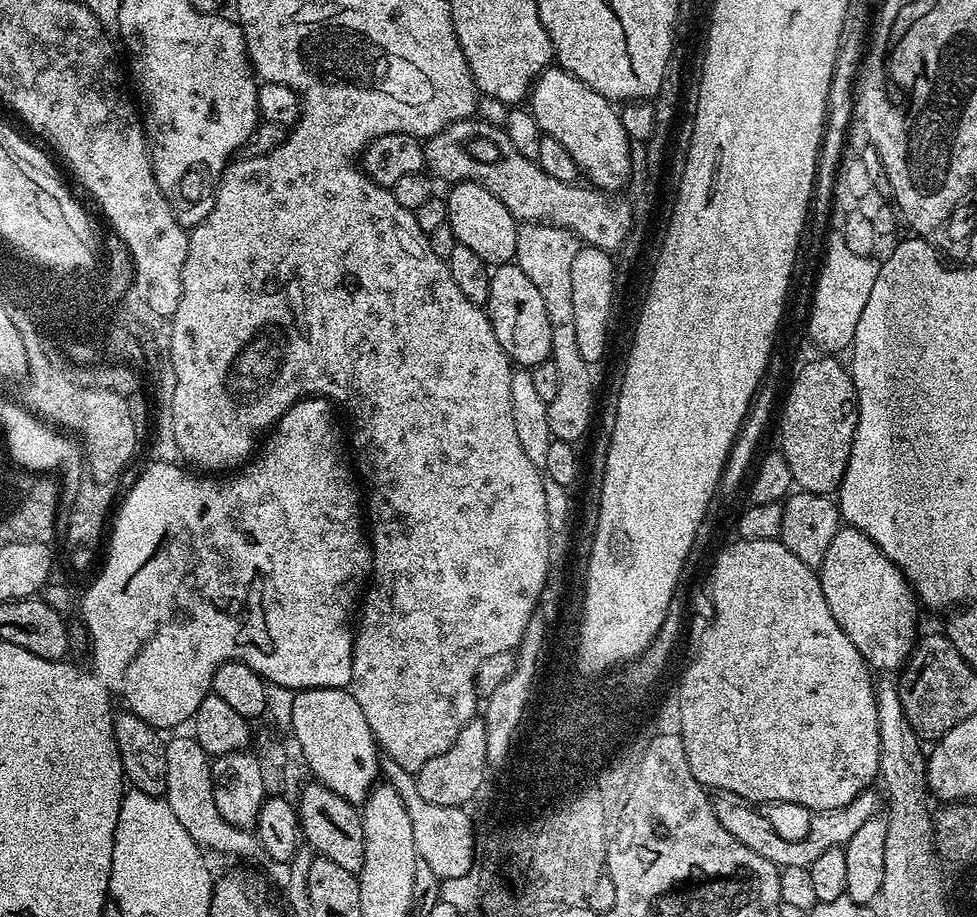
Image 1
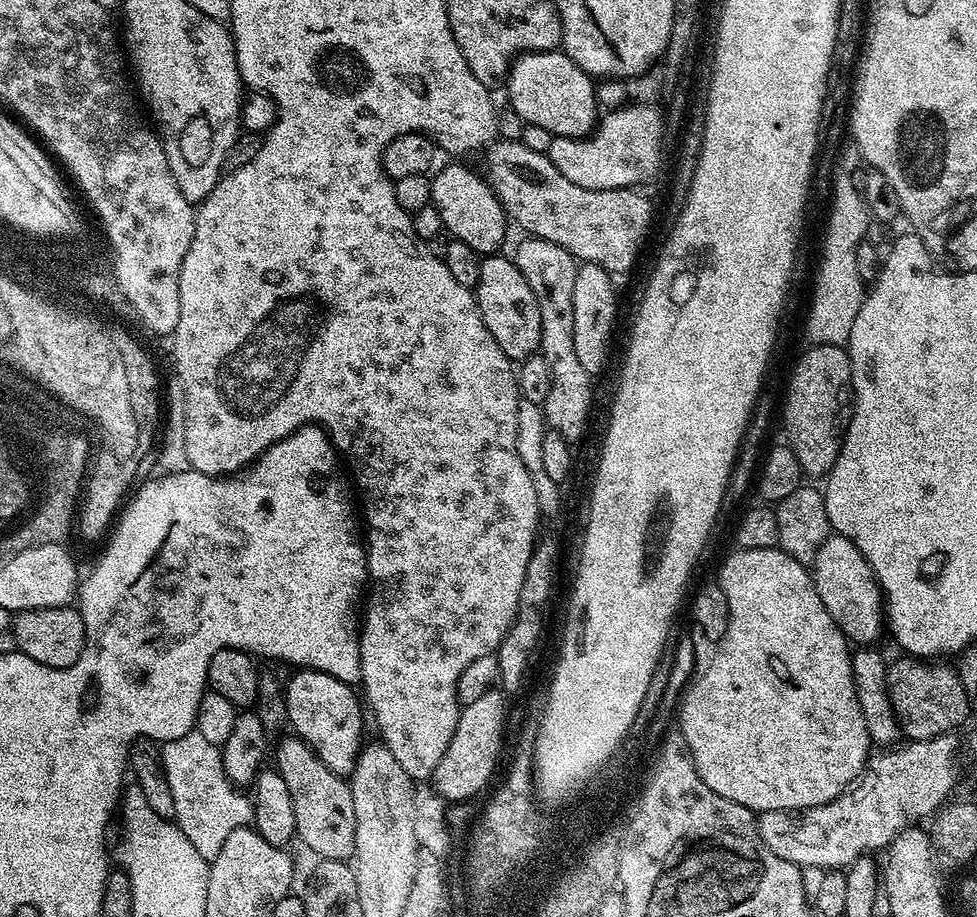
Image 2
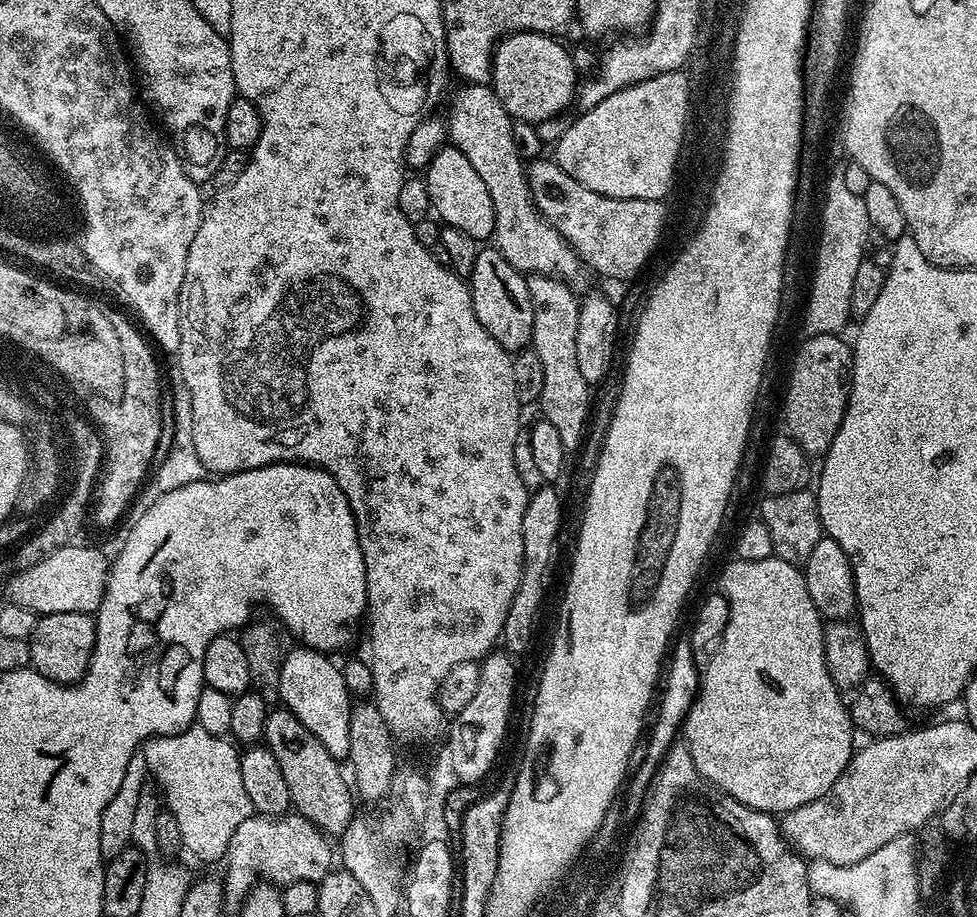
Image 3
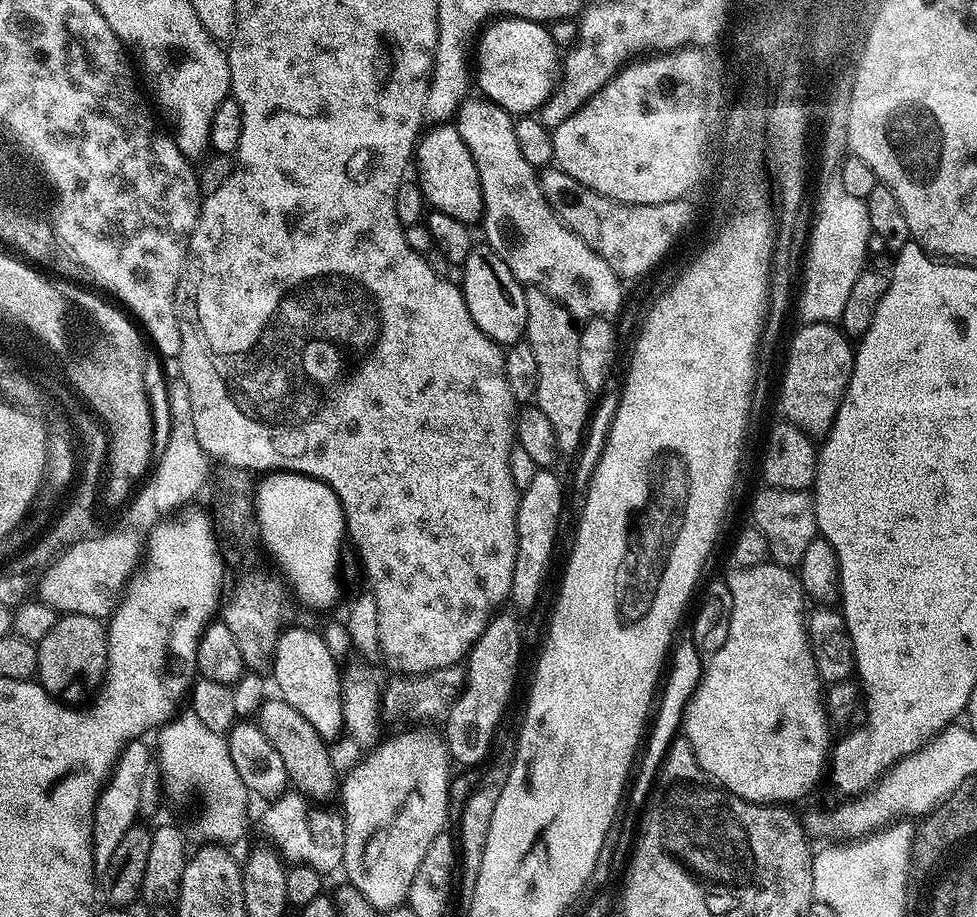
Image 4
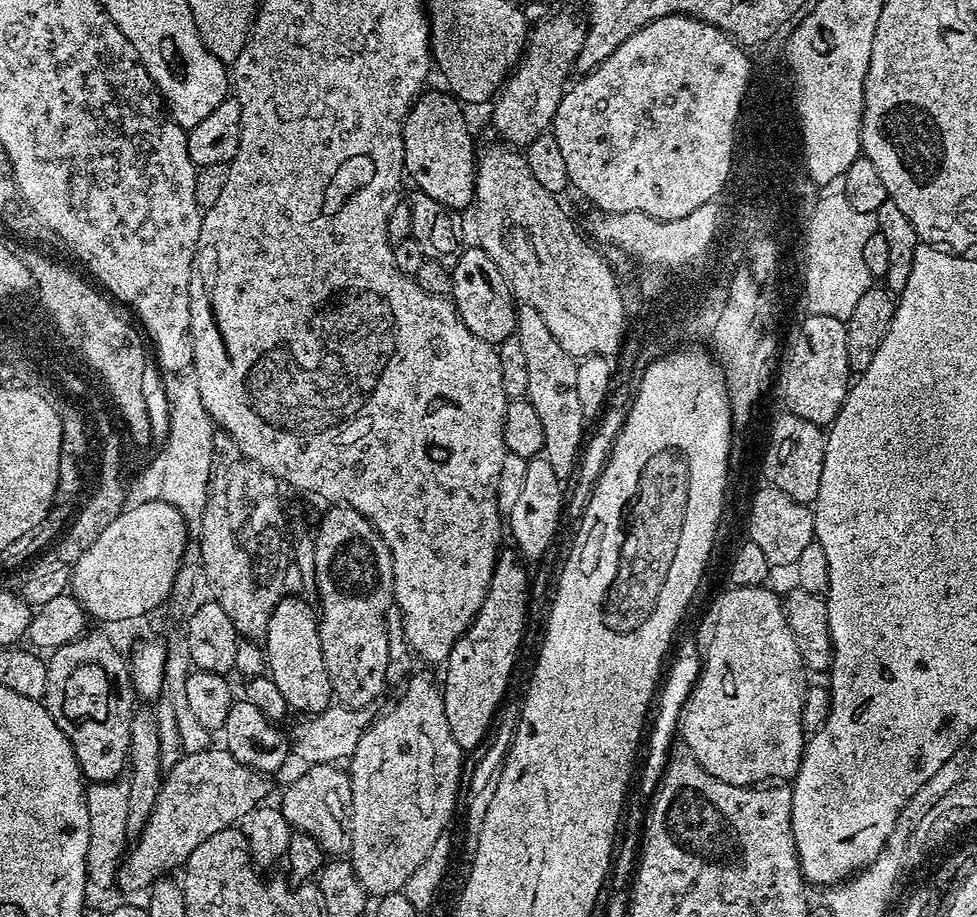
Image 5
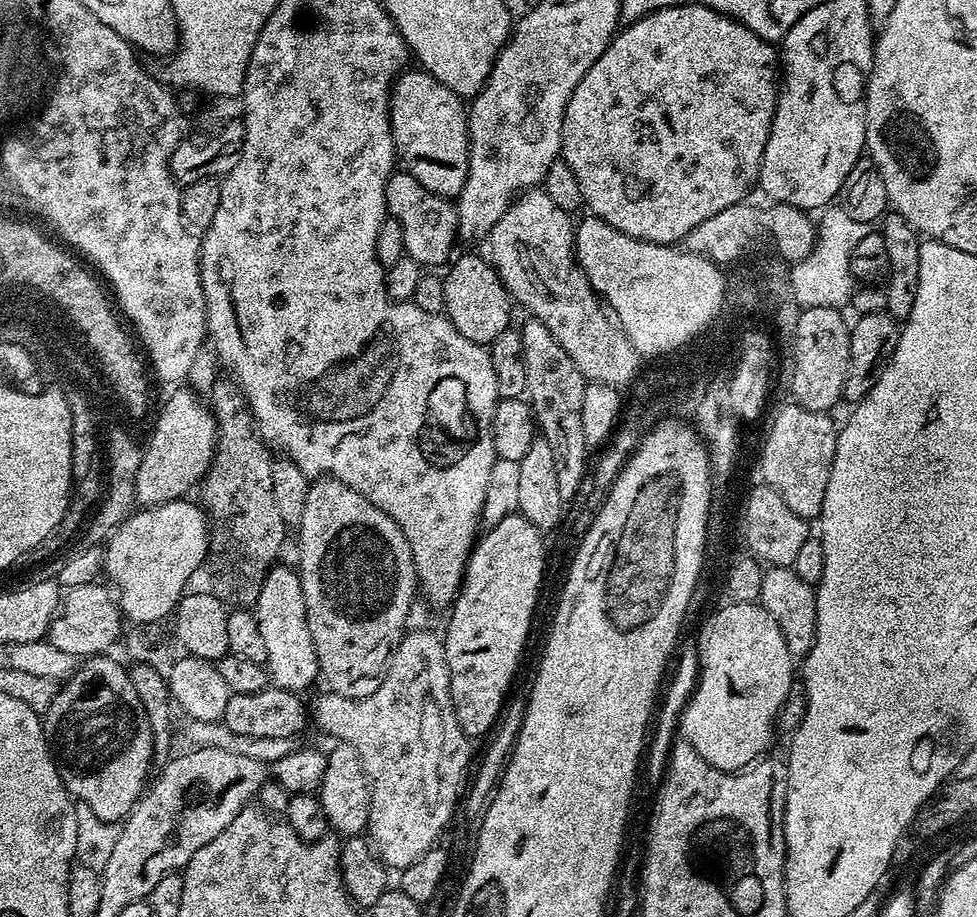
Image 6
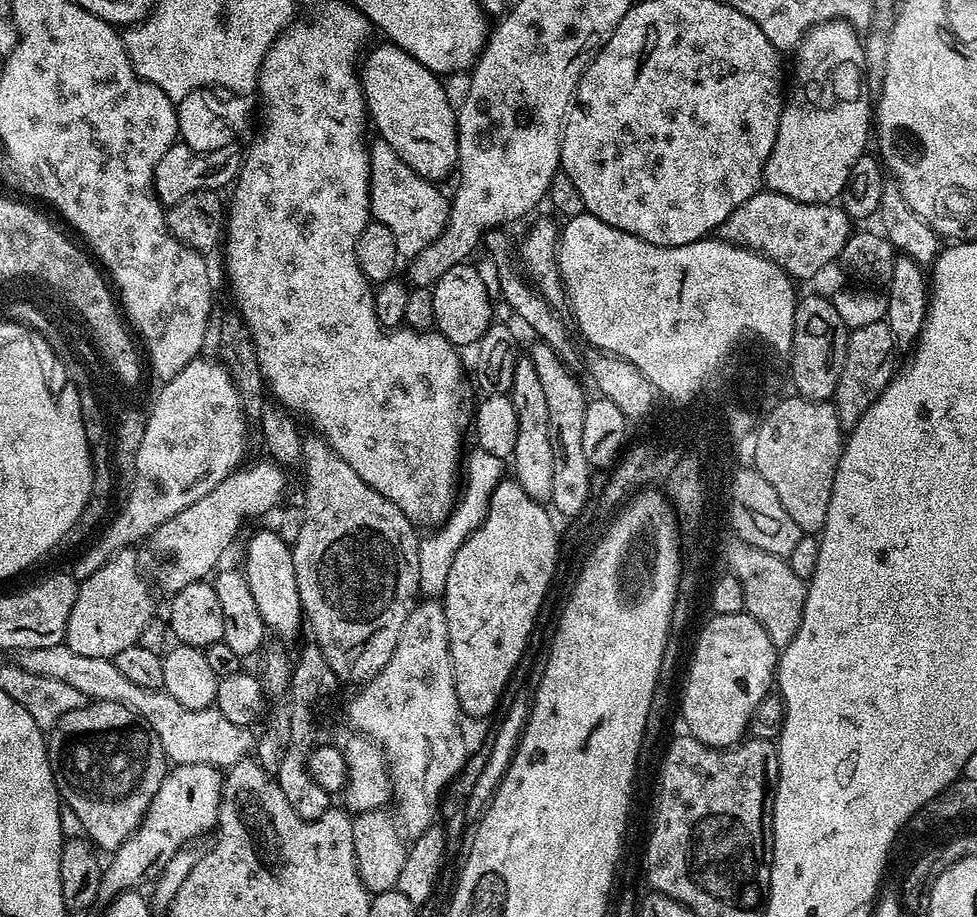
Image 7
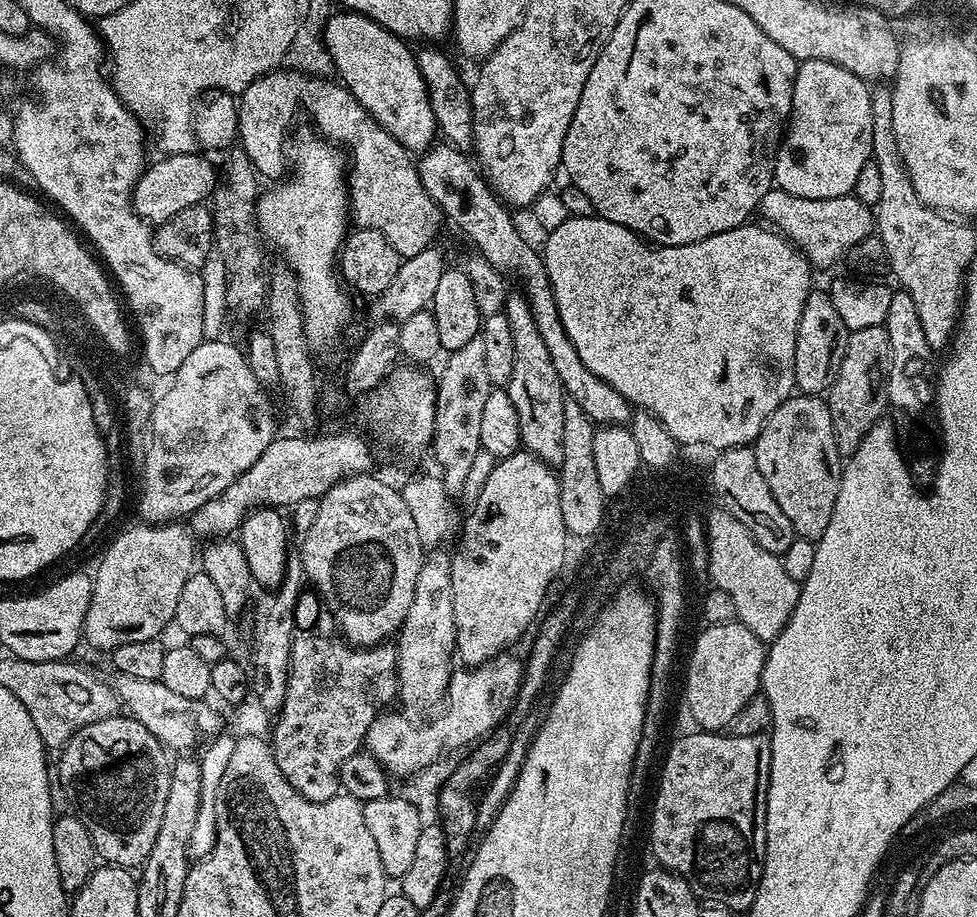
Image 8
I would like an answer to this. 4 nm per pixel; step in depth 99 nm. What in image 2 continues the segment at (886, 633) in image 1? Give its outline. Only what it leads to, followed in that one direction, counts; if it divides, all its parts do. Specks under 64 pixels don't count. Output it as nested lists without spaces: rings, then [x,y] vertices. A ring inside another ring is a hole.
[[[829,535],[827,542],[812,559],[810,575],[818,598],[822,598],[822,606],[826,606],[826,614],[834,618],[845,637],[856,646],[875,645],[880,631],[885,631],[886,613],[876,575],[870,570],[866,558],[862,558],[854,542],[850,542],[845,536]]]

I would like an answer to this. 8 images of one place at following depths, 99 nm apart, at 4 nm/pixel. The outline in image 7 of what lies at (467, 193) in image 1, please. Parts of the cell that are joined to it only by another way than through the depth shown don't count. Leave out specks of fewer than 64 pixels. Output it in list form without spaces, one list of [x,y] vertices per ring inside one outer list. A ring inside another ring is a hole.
[[[380,42],[377,48],[371,47],[363,57],[358,68],[360,87],[364,90],[364,103],[368,106],[368,115],[371,123],[376,123],[379,139],[384,140],[422,178],[433,182],[441,182],[448,175],[457,171],[460,159],[458,158],[458,134],[456,133],[456,113],[454,100],[448,97],[444,89],[445,81],[436,73],[431,72],[418,58],[406,54],[397,44]]]

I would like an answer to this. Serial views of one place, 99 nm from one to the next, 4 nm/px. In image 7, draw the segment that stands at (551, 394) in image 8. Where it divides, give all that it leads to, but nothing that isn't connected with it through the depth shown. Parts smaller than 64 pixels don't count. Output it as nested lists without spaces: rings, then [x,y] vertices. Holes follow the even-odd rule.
[[[522,358],[516,367],[514,374],[514,386],[511,390],[511,398],[514,402],[514,410],[518,414],[518,442],[514,442],[514,454],[510,457],[510,468],[514,473],[517,483],[530,494],[530,498],[541,502],[548,502],[552,499],[554,490],[554,466],[558,463],[556,446],[552,442],[552,431],[550,430],[550,413],[548,412],[546,397],[542,390],[542,382],[538,382],[538,370],[534,370],[534,362],[530,358]]]

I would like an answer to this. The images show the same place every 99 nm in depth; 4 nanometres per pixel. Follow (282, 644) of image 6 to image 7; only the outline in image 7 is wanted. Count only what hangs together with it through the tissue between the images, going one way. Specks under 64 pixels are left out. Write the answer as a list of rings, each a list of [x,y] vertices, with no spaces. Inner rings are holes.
[[[261,530],[248,540],[248,549],[244,552],[242,571],[246,582],[250,582],[250,594],[254,594],[254,603],[262,613],[262,622],[269,633],[277,636],[277,641],[292,640],[302,632],[302,609],[298,582],[294,578],[294,558],[292,545],[287,544],[274,531]]]

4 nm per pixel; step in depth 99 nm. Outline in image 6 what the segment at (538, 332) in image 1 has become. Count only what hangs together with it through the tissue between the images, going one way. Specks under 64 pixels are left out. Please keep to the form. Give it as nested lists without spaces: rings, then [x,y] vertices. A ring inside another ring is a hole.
[[[457,255],[451,261],[448,274],[443,277],[445,286],[444,312],[458,332],[476,344],[491,346],[494,338],[513,323],[514,300],[499,274],[487,259],[480,256]],[[452,268],[452,269],[451,269]]]

